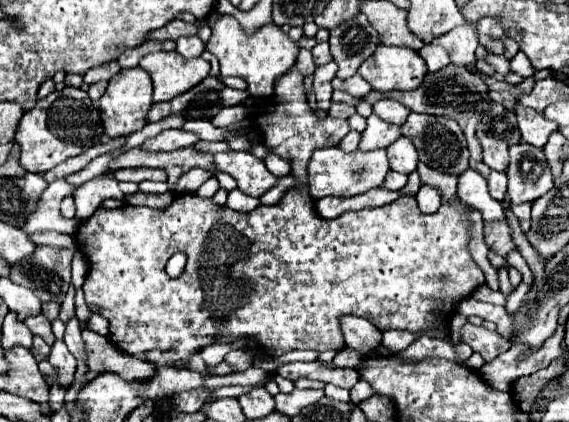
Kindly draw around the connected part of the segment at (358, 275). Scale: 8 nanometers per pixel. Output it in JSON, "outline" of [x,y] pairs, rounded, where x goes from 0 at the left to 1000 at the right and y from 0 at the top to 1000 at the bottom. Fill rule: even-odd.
{"outline":[[[511,161],[501,180],[494,180],[483,199],[483,227],[490,232],[494,246],[487,246],[480,261],[462,265],[459,275],[448,280],[448,299],[462,322],[462,336],[476,351],[480,365],[490,370],[508,370],[511,374],[511,412],[529,431],[529,441],[508,450],[497,474],[483,488],[455,488],[438,507],[424,507],[413,502],[399,488],[381,488],[374,474],[367,469],[350,469],[343,460],[308,460],[308,474],[286,493],[286,498],[269,498],[269,493],[255,493],[255,488],[227,488],[220,483],[216,493],[206,498],[188,498],[188,493],[174,493],[167,498],[167,507],[160,517],[153,517],[149,526],[139,531],[135,555],[132,555],[132,578],[135,588],[153,607],[156,621],[156,649],[149,659],[146,673],[146,692],[149,692],[149,711],[160,739],[178,744],[181,754],[192,758],[192,810],[213,829],[223,834],[230,844],[237,844],[241,853],[251,858],[265,858],[272,872],[279,867],[304,867],[304,872],[325,872],[332,848],[339,839],[346,839],[350,829],[357,829],[360,820],[392,810],[392,815],[406,815],[413,806],[424,801],[445,801],[455,825],[480,844],[490,848],[501,834],[511,829],[603,829],[606,810],[603,810],[603,787],[596,782],[596,749],[599,744],[624,744],[634,754],[645,754],[649,763],[656,763],[666,782],[722,782],[722,787],[736,787],[736,782],[768,782],[764,777],[764,758],[772,758],[775,749],[782,749],[782,730],[786,744],[789,735],[800,735],[800,720],[814,706],[821,706],[838,678],[845,678],[852,668],[849,645],[842,640],[842,630],[831,621],[824,592],[821,592],[821,573],[824,573],[824,526],[817,517],[821,507],[821,488],[810,479],[810,488],[803,483],[803,474],[796,483],[779,483],[764,507],[740,507],[733,493],[733,479],[726,464],[708,464],[680,488],[666,488],[666,493],[641,493],[631,502],[606,502],[599,517],[589,521],[568,521],[557,498],[554,498],[554,474],[543,464],[543,445],[540,445],[540,384],[547,374],[547,365],[557,351],[575,351],[575,346],[592,346],[599,336],[599,327],[613,313],[613,294],[603,280],[557,280],[554,265],[543,256],[536,218],[533,218],[533,180]],[[308,597],[322,597],[329,602],[329,630],[322,640],[322,649],[315,659],[297,659],[290,645],[290,626],[293,616],[308,602]]]}

